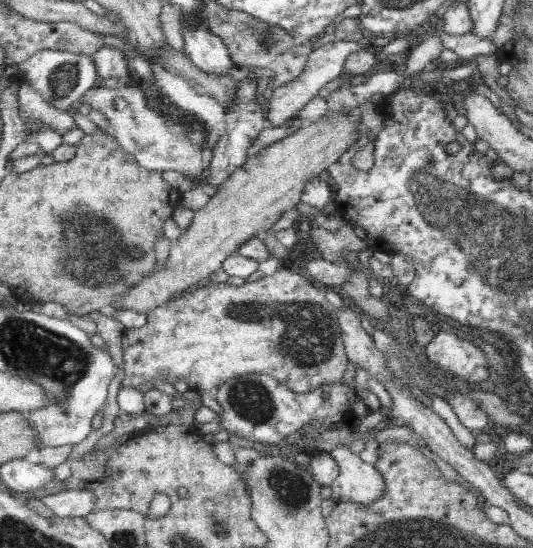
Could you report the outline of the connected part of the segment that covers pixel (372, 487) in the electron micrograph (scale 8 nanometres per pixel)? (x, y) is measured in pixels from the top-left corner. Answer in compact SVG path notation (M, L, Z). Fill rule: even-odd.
M343 444L335 446L330 454L340 471L331 485L332 497L337 501L356 501L365 505L381 497L385 482L375 469L376 464L365 463L360 459L361 455Z

